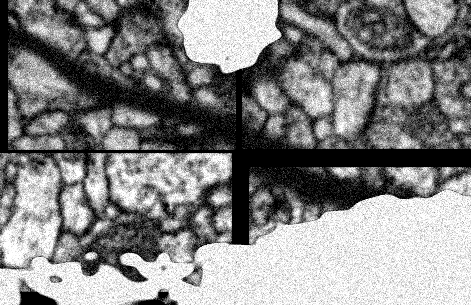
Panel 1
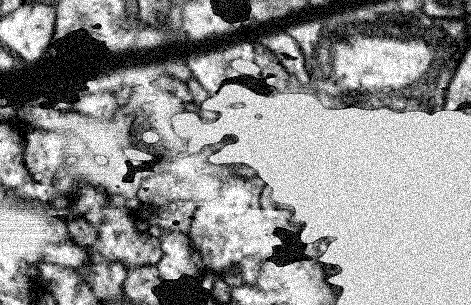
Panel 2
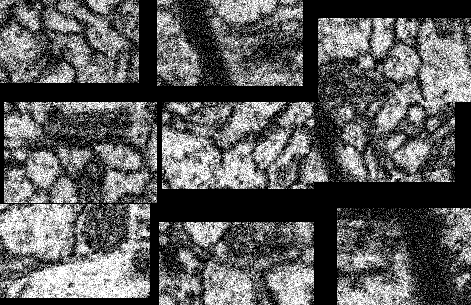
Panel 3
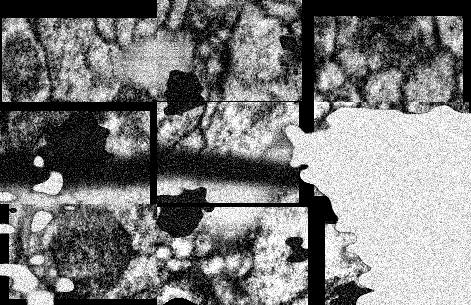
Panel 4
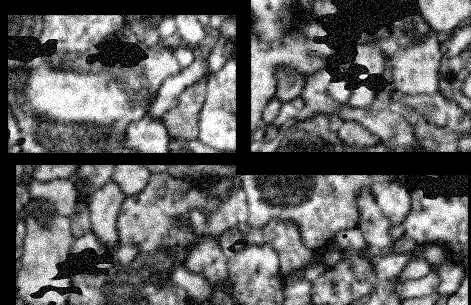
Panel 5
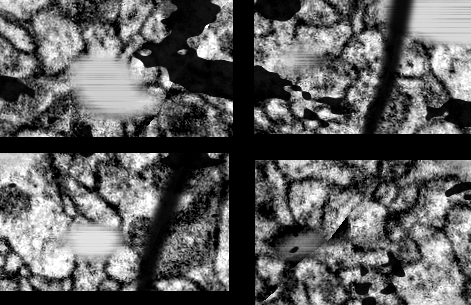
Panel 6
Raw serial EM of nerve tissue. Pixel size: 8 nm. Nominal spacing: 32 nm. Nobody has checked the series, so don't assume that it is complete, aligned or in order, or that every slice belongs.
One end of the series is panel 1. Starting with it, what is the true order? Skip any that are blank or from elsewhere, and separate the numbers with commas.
1, 3, 5, 2, 4, 6

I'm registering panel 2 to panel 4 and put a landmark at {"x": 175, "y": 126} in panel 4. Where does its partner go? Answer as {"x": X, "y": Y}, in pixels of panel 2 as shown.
{"x": 280, "y": 43}

